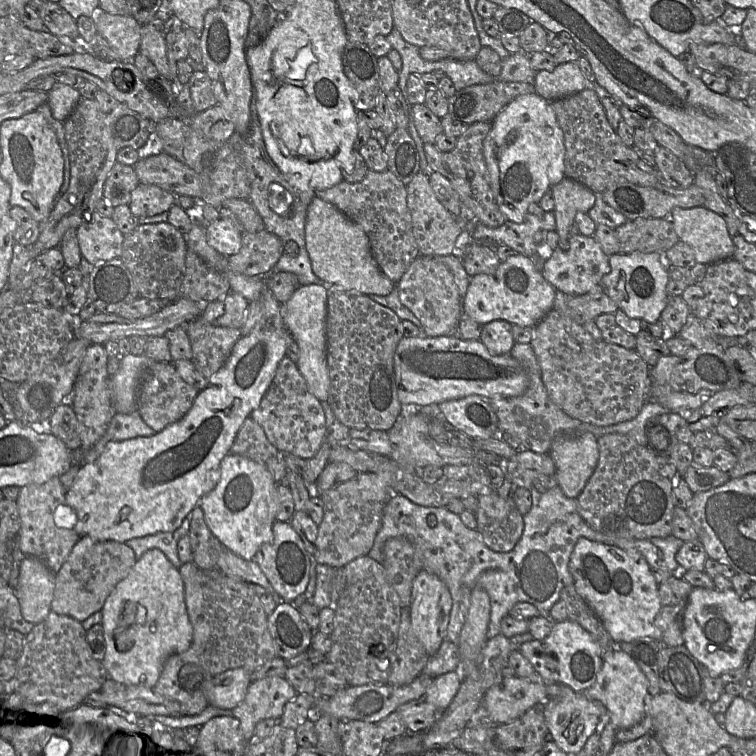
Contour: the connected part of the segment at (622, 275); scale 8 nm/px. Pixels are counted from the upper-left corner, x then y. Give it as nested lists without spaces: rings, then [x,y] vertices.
[[[619,252],[609,256],[609,264],[610,272],[604,275],[600,281],[600,286],[606,294],[617,304],[618,308],[629,317],[644,320],[650,324],[657,322],[668,301],[667,269],[664,254],[658,252]]]

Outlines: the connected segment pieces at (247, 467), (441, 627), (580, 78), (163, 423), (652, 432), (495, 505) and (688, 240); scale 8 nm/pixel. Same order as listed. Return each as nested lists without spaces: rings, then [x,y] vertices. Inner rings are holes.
[[[229,453],[221,462],[216,486],[201,498],[199,507],[210,531],[221,544],[251,561],[263,544],[273,541],[273,524],[278,510],[277,483],[264,465]]]
[[[422,570],[413,581],[410,615],[412,628],[428,655],[434,655],[447,638],[452,598],[447,585],[435,574]]]
[[[577,62],[558,64],[553,71],[537,71],[534,78],[535,92],[548,101],[578,93],[590,85]]]
[[[154,361],[141,377],[136,411],[145,424],[159,432],[182,419],[192,407],[198,393],[195,387],[180,377],[172,362]]]
[[[669,411],[647,421],[645,426],[645,447],[657,456],[670,457],[673,448],[679,443],[689,444],[693,434],[682,413]]]
[[[496,490],[477,496],[478,508],[475,512],[477,527],[485,544],[493,551],[508,552],[518,543],[524,530],[523,515],[512,500],[502,498]]]
[[[705,207],[674,208],[669,216],[679,240],[691,247],[697,263],[712,263],[733,258],[734,244],[722,217]]]

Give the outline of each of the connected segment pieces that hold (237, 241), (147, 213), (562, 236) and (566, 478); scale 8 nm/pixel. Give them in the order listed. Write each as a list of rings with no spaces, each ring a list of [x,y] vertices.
[[[219,218],[206,224],[207,241],[218,253],[223,256],[237,254],[243,241],[243,232],[230,220]]]
[[[139,184],[131,193],[129,208],[138,218],[152,217],[169,209],[177,202],[177,196],[156,185]]]
[[[565,177],[551,188],[559,247],[568,248],[570,227],[578,212],[588,213],[595,204],[595,193],[583,184]]]
[[[591,433],[561,435],[548,454],[555,464],[558,486],[567,497],[577,498],[597,466],[597,438]]]

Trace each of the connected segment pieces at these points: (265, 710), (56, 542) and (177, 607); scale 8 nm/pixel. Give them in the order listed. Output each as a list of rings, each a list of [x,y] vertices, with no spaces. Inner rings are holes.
[[[284,676],[253,680],[245,698],[232,710],[246,740],[254,740],[255,727],[261,719],[280,720],[286,703],[296,695],[295,688]]]
[[[54,477],[43,484],[30,484],[20,488],[17,507],[21,520],[18,533],[19,545],[26,557],[42,561],[54,574],[62,567],[81,536],[74,529],[62,529],[55,525],[54,515],[58,506],[66,504],[67,489]]]
[[[159,549],[146,551],[136,561],[130,573],[109,595],[101,612],[105,639],[105,655],[101,662],[108,678],[117,682],[153,688],[167,658],[188,650],[192,645],[193,629],[185,604],[182,577],[179,569]]]

